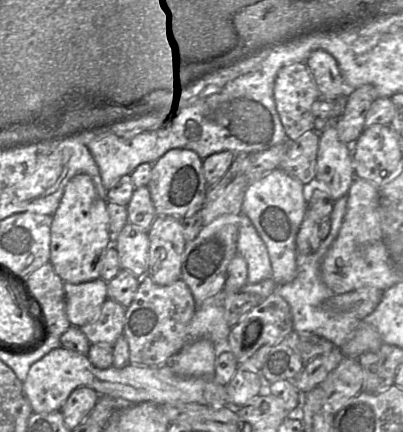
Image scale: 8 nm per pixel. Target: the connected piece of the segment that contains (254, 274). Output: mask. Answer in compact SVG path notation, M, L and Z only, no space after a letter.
M243 213L239 215L237 253L247 262L248 284L272 278L267 247L251 220Z

